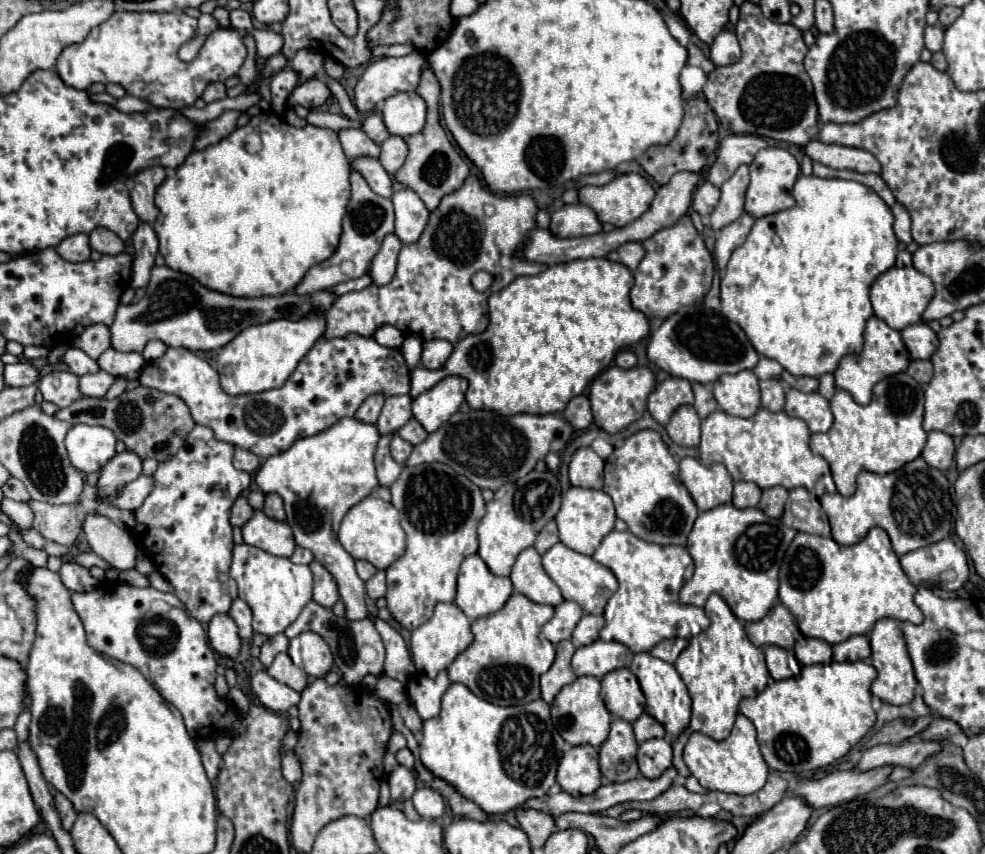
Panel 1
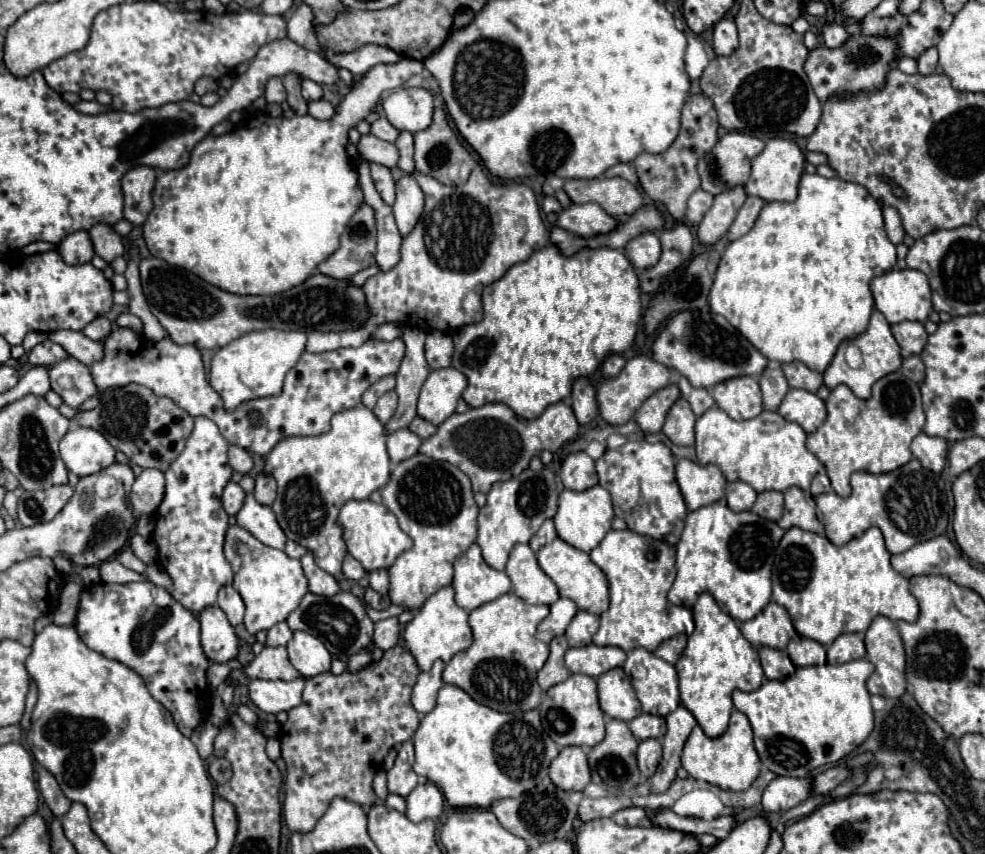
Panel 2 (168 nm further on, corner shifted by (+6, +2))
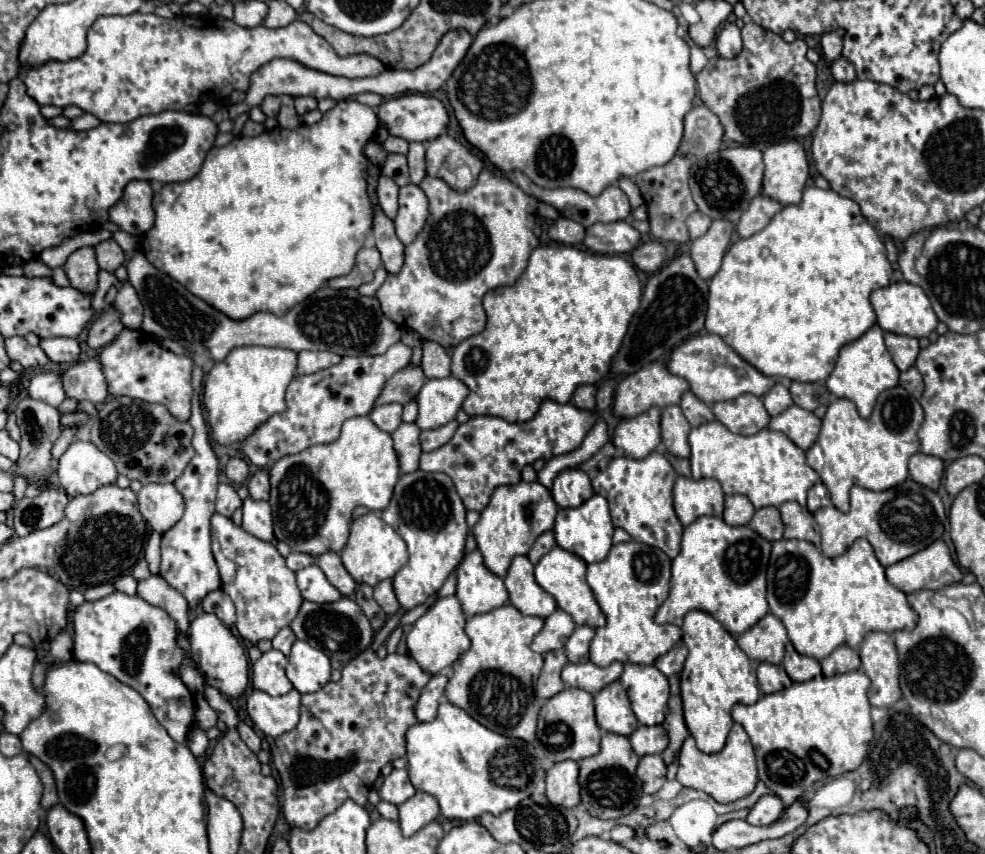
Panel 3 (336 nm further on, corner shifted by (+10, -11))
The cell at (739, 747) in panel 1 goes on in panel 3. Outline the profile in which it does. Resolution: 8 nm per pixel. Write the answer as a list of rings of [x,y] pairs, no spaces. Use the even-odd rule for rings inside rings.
[[[733,724],[731,732],[727,736],[725,748],[721,752],[717,752],[717,754],[701,752],[695,746],[695,740],[689,736],[683,742],[683,748],[681,748],[681,754],[679,754],[677,780],[687,788],[701,790],[701,792],[713,796],[721,804],[735,802],[739,798],[749,796],[749,792],[753,792],[753,788],[757,784],[757,766],[755,766],[755,754],[753,754],[751,740],[749,740],[747,732],[743,730],[743,726]]]

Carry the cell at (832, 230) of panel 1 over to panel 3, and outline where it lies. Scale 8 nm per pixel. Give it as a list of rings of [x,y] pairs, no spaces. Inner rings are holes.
[[[807,188],[803,194],[803,200],[799,206],[785,206],[781,212],[777,212],[771,222],[757,232],[751,238],[745,240],[737,240],[729,252],[723,258],[721,270],[713,276],[711,286],[709,286],[709,302],[707,302],[707,320],[705,320],[705,328],[711,334],[721,336],[739,356],[745,356],[745,360],[749,360],[749,364],[753,364],[759,372],[765,372],[765,376],[781,376],[781,378],[789,378],[795,382],[823,382],[827,380],[827,376],[831,374],[835,362],[837,362],[837,354],[839,348],[857,340],[861,334],[865,334],[873,324],[875,324],[875,312],[871,308],[869,302],[869,294],[877,288],[883,288],[889,284],[889,276],[891,276],[891,264],[885,256],[885,246],[883,240],[879,236],[879,232],[865,220],[865,216],[861,214],[861,208],[857,202],[843,198],[839,194],[835,194],[833,190],[821,190],[821,188]]]

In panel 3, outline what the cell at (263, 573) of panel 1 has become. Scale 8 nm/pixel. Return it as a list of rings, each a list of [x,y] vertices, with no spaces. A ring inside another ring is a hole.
[[[221,514],[211,518],[211,542],[213,556],[223,580],[221,588],[229,594],[237,608],[237,632],[251,644],[257,644],[259,640],[271,640],[281,628],[291,624],[303,604],[295,582],[295,572],[285,566],[285,558],[273,544],[249,536],[249,532],[235,526]]]

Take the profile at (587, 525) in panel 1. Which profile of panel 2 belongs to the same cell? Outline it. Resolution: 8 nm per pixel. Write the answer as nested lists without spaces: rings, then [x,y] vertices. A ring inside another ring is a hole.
[[[595,485],[587,491],[569,491],[569,489],[565,489],[559,497],[559,511],[557,511],[553,521],[555,521],[557,533],[563,541],[567,541],[569,545],[589,553],[611,531],[613,517],[615,515],[613,515],[613,505],[611,505],[609,491],[605,491],[601,485]]]

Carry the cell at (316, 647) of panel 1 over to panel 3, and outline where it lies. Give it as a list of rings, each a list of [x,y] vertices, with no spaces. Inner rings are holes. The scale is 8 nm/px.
[[[297,640],[289,654],[287,678],[301,694],[317,692],[331,678],[329,658],[321,650]]]

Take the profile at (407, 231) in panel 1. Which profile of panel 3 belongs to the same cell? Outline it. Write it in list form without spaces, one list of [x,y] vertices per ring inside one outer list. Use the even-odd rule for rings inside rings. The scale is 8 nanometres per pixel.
[[[407,184],[399,188],[399,212],[395,222],[397,238],[403,244],[411,244],[415,236],[421,232],[427,220],[427,196],[419,186]]]

